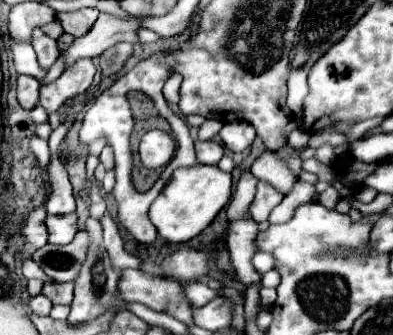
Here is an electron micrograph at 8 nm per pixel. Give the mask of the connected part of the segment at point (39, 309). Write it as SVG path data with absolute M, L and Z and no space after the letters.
M42 293L36 295L36 297L30 297L28 305L30 305L30 309L32 309L34 313L38 313L38 315L48 315L50 309L52 309L52 301L48 301Z

